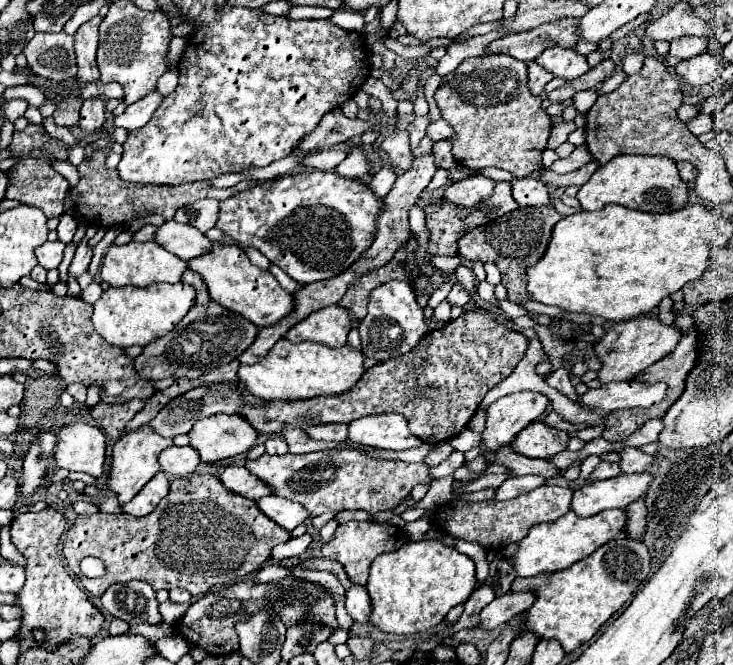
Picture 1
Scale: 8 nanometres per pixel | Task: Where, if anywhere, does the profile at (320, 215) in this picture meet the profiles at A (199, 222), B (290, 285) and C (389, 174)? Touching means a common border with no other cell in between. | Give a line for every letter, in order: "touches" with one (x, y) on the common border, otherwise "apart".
A: touches (217, 213)
B: touches (288, 274)
C: touches (375, 193)

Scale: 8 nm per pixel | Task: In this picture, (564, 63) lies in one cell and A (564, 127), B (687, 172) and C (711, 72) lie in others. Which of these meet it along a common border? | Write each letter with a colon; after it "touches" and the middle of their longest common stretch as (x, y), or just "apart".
A: apart
B: apart
C: apart

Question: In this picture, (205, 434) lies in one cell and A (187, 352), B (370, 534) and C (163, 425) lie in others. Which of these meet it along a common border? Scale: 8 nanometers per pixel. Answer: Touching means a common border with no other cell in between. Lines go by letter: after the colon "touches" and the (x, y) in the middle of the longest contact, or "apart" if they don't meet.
A: apart
B: apart
C: touches (210, 416)

